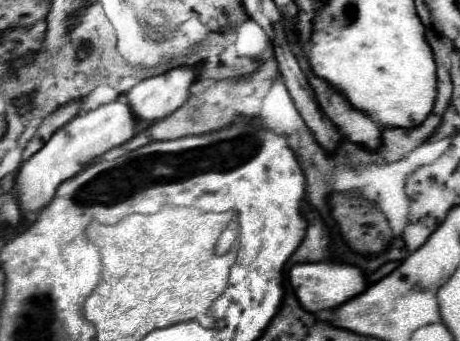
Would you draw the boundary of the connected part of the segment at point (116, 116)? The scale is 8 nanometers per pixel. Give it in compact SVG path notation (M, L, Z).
M110 102L98 106L96 110L88 110L74 116L74 120L54 132L54 136L42 146L42 150L38 150L30 160L22 164L16 176L16 190L22 210L26 214L26 224L34 222L36 214L54 198L58 184L82 172L82 168L86 168L94 158L102 156L106 150L134 138L138 134L138 128L140 118L134 116L128 102Z

